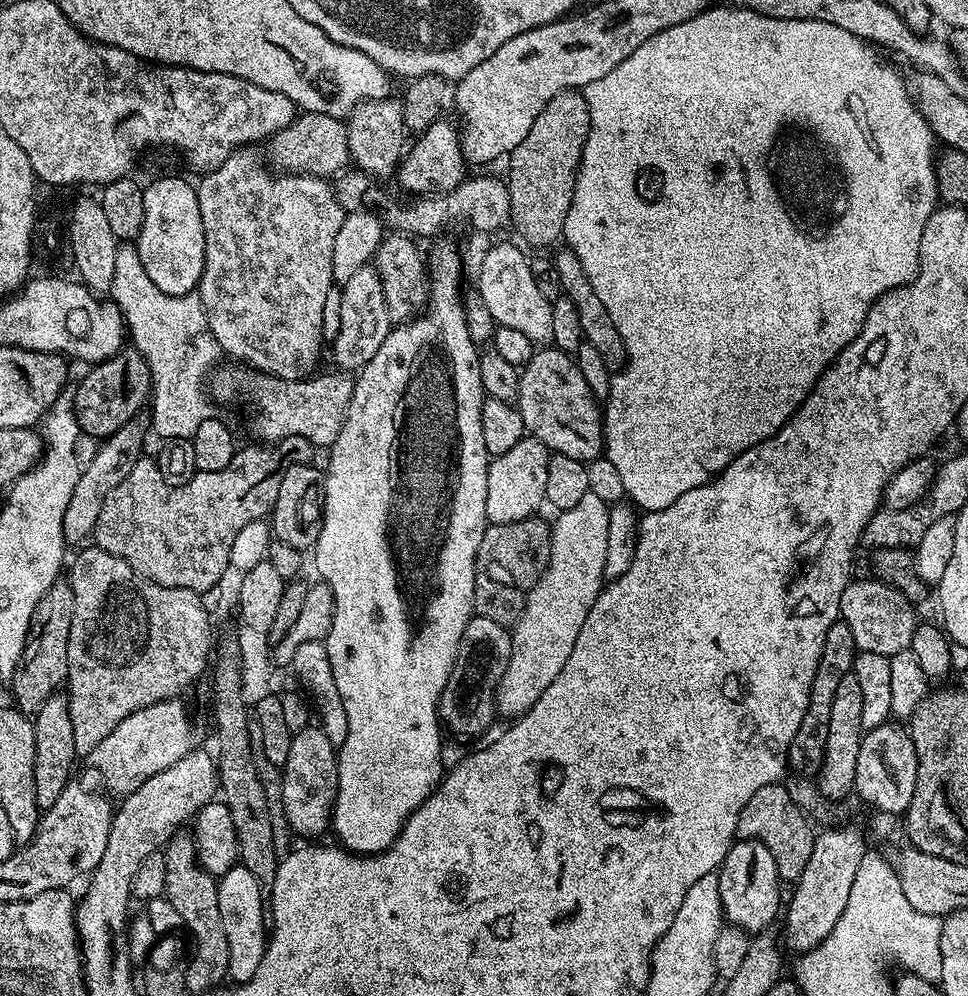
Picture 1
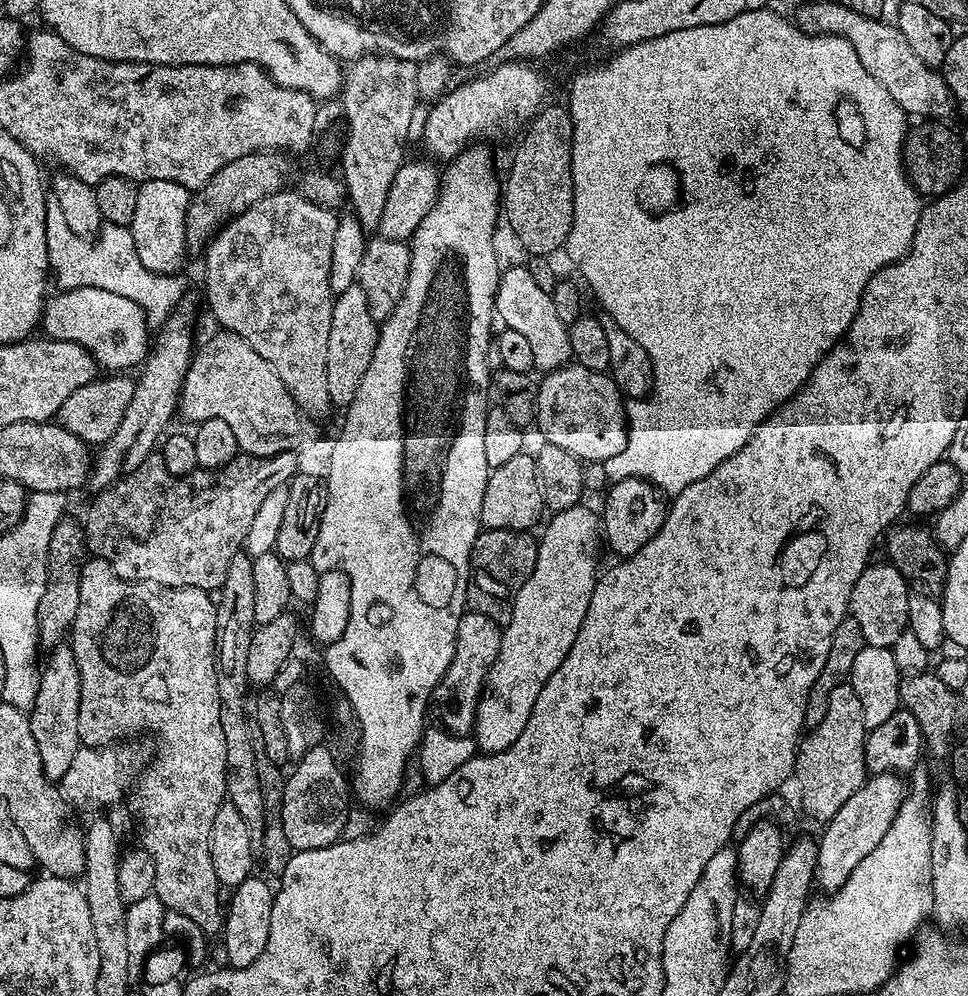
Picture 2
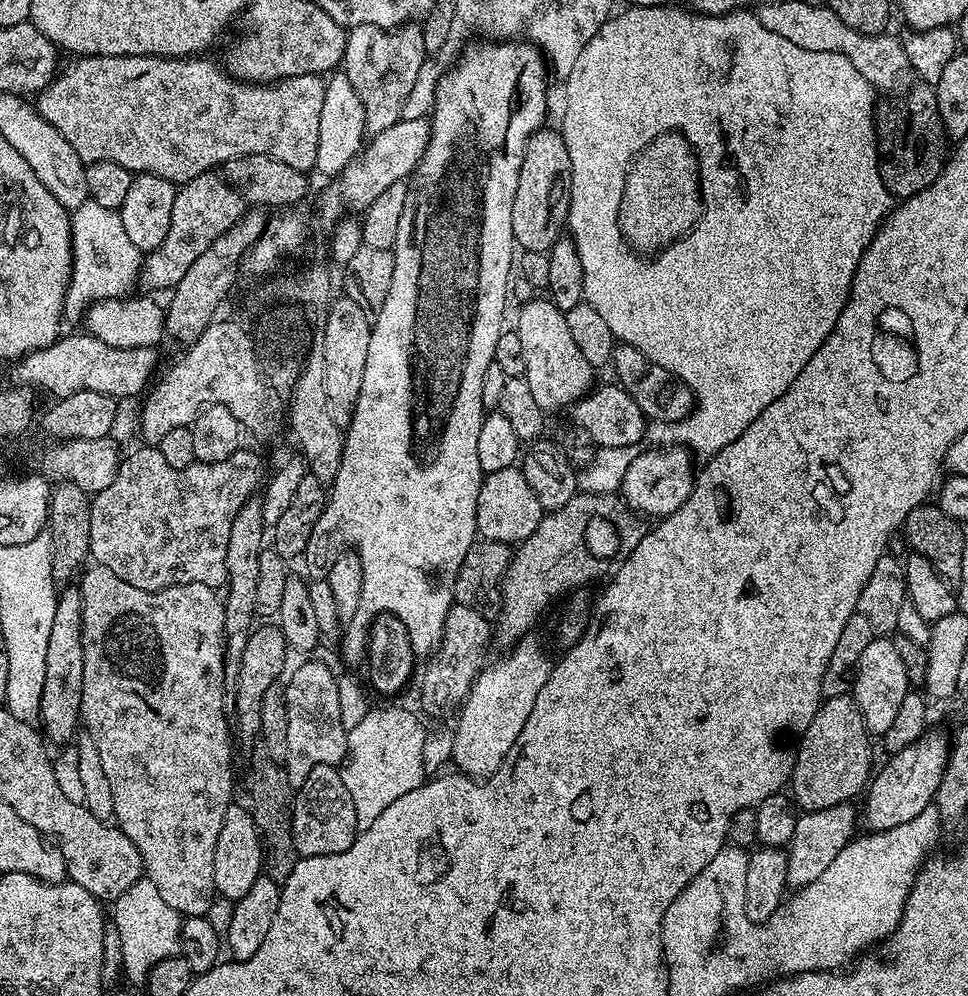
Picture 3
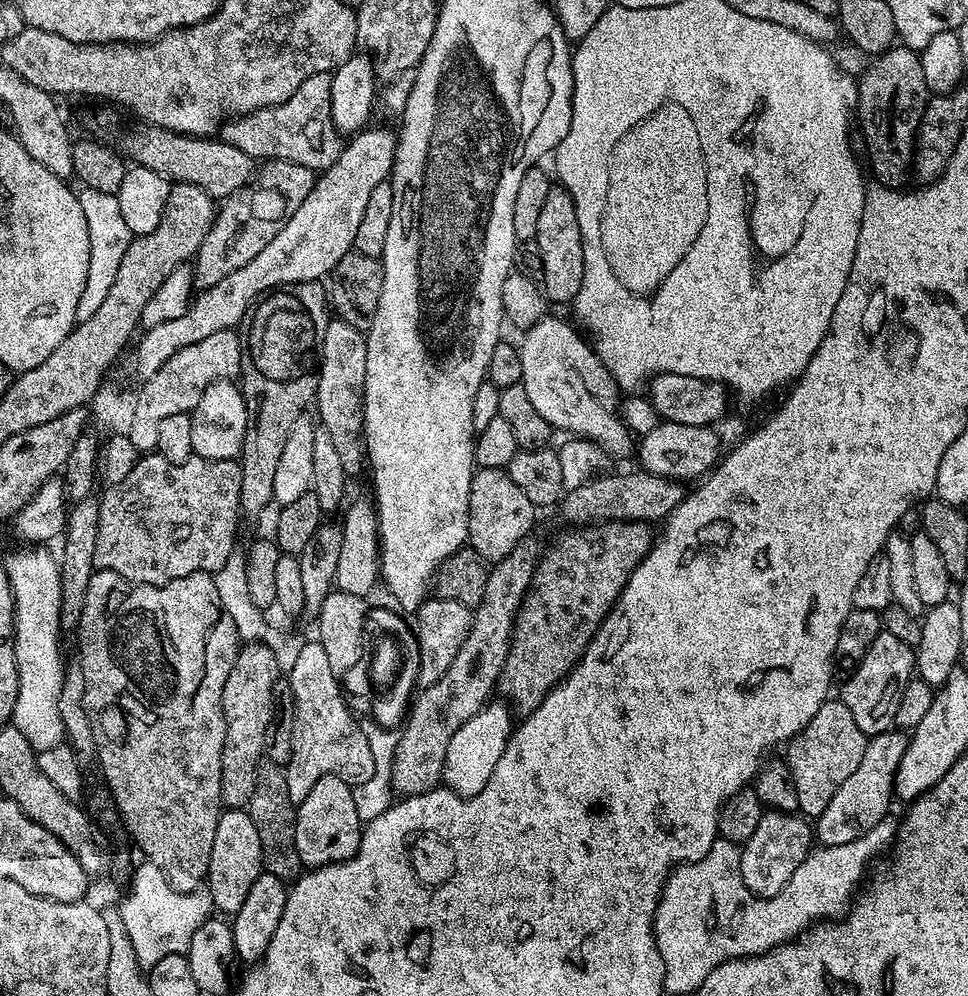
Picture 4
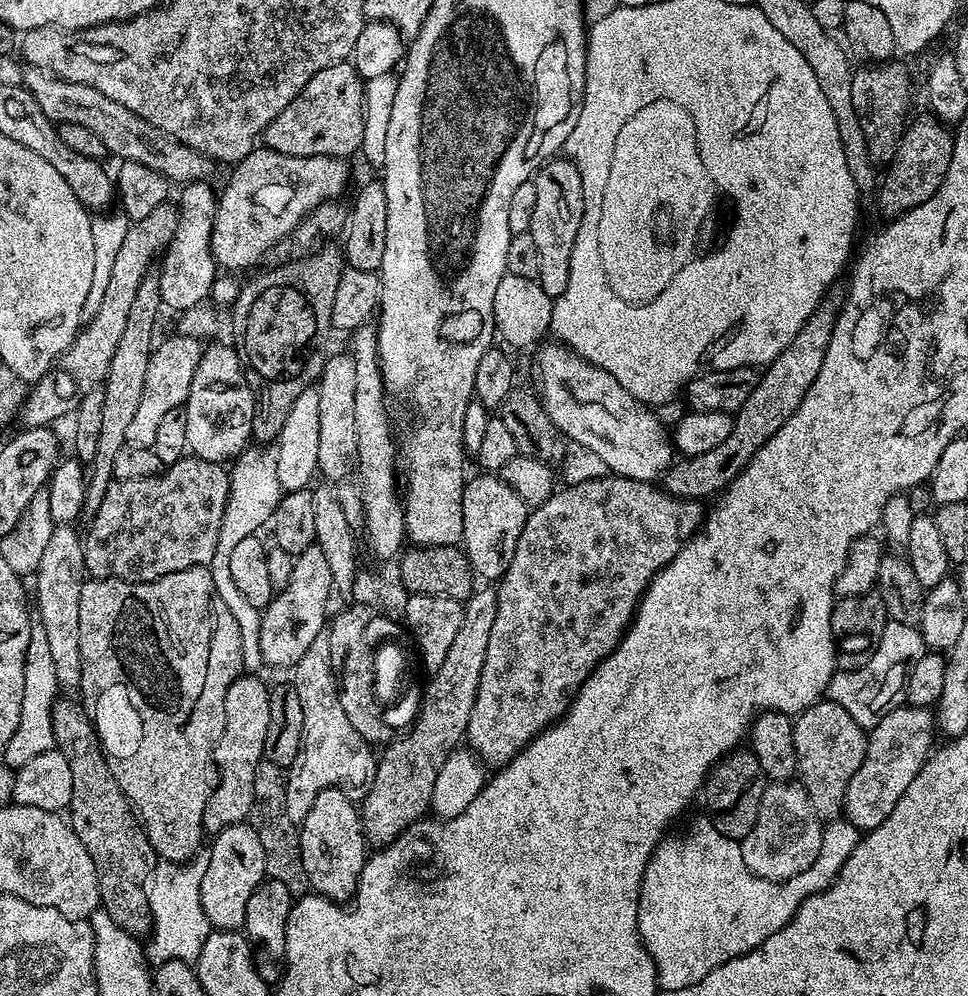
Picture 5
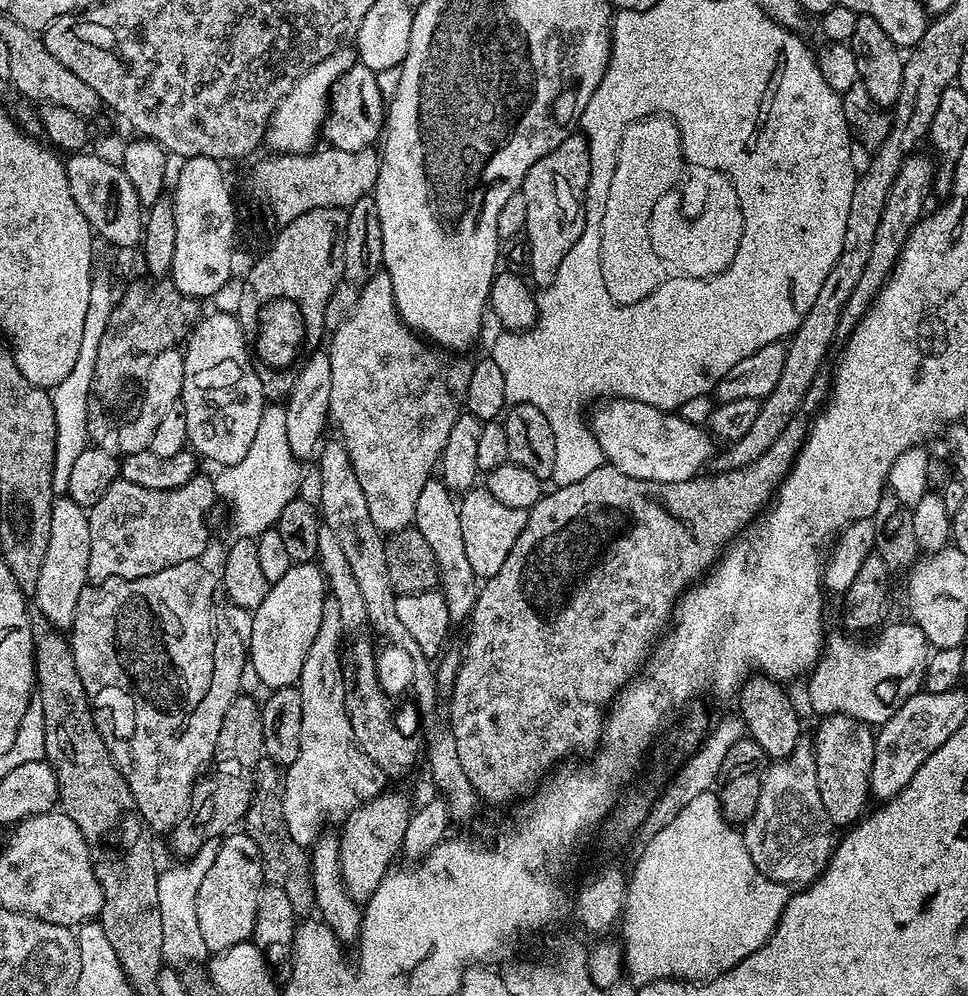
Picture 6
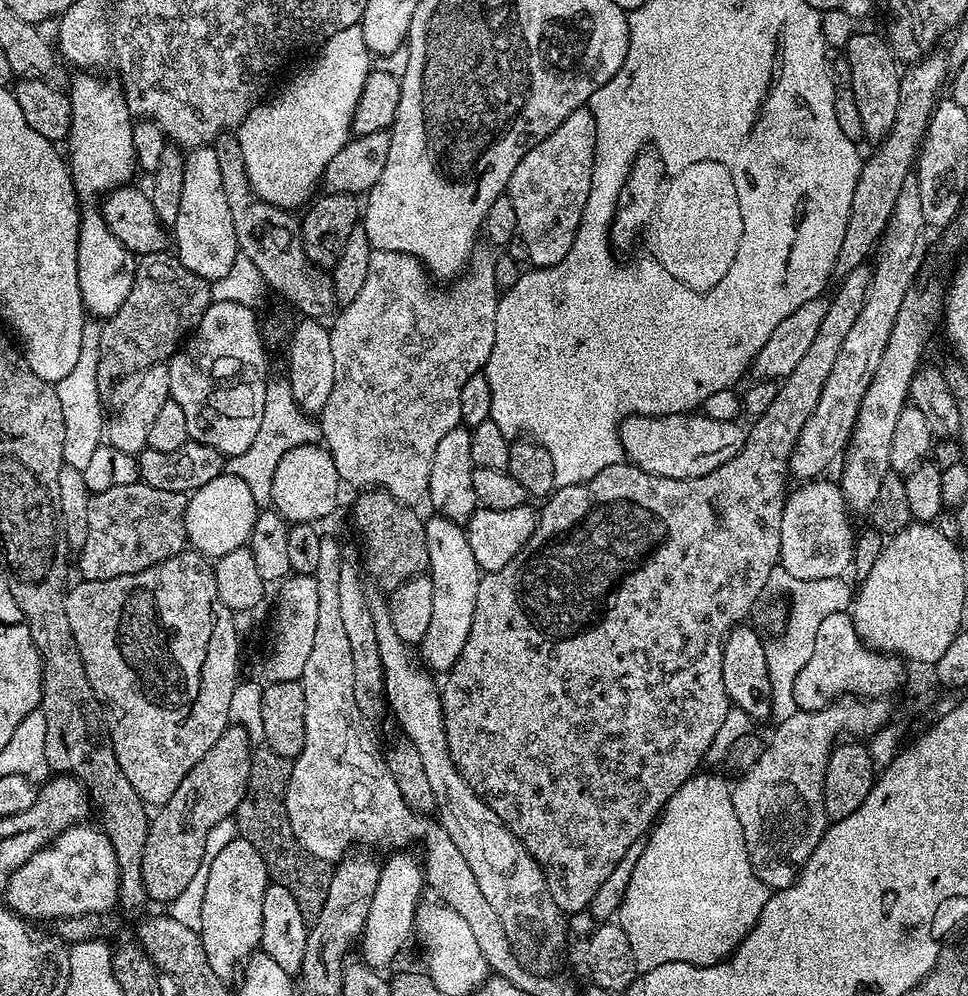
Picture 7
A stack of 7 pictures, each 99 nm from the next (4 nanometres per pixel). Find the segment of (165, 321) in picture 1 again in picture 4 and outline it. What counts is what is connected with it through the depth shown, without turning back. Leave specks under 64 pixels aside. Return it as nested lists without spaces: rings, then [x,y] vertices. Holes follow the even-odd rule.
[[[81,187],[78,195],[82,214],[86,214],[86,230],[90,234],[90,270],[86,272],[86,290],[82,290],[82,298],[78,298],[76,315],[77,321],[81,321],[90,318],[98,311],[98,306],[102,306],[134,237],[130,226],[126,226],[126,221],[122,219],[122,209],[118,206],[116,194],[102,194],[102,190]]]

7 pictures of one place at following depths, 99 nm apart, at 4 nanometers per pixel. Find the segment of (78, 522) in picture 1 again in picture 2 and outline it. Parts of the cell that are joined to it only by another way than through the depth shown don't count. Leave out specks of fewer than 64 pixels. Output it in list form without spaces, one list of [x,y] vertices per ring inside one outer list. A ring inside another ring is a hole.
[[[173,314],[159,327],[157,334],[154,336],[154,343],[151,345],[150,351],[139,369],[140,376],[135,377],[136,389],[134,390],[134,398],[130,398],[130,407],[126,409],[126,418],[122,418],[122,422],[118,426],[118,430],[114,430],[114,434],[110,434],[110,438],[95,453],[94,467],[89,475],[87,487],[93,493],[103,492],[105,488],[112,487],[125,472],[137,468],[142,462],[146,462],[148,456],[153,455],[157,451],[158,445],[161,443],[162,437],[165,435],[168,423],[171,422],[172,416],[177,415],[178,405],[180,402],[180,388],[184,384],[186,378],[186,370],[192,364],[194,355],[194,343],[192,344],[192,332],[188,329],[188,320],[181,314]]]

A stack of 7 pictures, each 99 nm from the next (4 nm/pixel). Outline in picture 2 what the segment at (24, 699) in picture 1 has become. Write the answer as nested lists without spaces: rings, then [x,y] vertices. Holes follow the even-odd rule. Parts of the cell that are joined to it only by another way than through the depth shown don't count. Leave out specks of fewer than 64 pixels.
[[[64,518],[50,539],[46,588],[38,605],[37,634],[39,647],[51,650],[69,635],[74,618],[78,614],[78,590],[82,583],[82,566],[90,559],[84,529],[70,518]]]

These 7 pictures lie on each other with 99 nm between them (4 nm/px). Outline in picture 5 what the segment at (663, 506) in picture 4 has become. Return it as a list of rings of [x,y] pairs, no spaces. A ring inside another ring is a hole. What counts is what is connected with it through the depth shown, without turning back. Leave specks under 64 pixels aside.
[[[840,286],[833,287],[825,295],[814,310],[814,314],[810,314],[810,318],[802,326],[802,330],[798,330],[798,334],[794,336],[794,342],[790,342],[790,346],[786,346],[786,350],[782,350],[782,354],[778,354],[778,358],[774,358],[771,364],[763,369],[750,398],[746,398],[746,402],[742,402],[742,406],[734,413],[730,438],[725,438],[720,445],[714,446],[714,450],[706,450],[706,454],[685,456],[673,462],[662,477],[664,491],[680,500],[699,500],[701,502],[707,501],[707,496],[715,497],[717,494],[723,493],[728,483],[747,466],[750,458],[754,458],[754,454],[758,454],[758,450],[762,450],[762,446],[766,446],[766,442],[770,442],[770,438],[774,438],[774,434],[778,434],[778,430],[782,430],[786,418],[790,418],[794,414],[794,410],[798,410],[802,398],[806,398],[806,390],[810,390],[810,386],[814,386],[814,378],[818,378],[818,370],[822,370],[822,358],[826,358],[826,346],[830,346],[830,334],[834,334],[834,322],[838,318],[840,309],[844,306],[845,295],[845,289]]]

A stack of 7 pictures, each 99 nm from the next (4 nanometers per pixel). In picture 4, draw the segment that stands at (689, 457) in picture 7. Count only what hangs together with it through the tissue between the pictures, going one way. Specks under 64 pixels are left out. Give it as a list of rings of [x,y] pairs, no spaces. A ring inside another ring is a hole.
[[[552,314],[545,315],[535,325],[523,333],[524,341],[519,341],[520,357],[522,358],[522,378],[520,383],[530,398],[530,403],[553,429],[570,432],[576,438],[583,438],[597,444],[612,458],[633,455],[634,436],[628,431],[620,415],[622,391],[617,377],[610,374],[610,370],[600,360],[595,347],[587,339],[583,340],[570,325]]]

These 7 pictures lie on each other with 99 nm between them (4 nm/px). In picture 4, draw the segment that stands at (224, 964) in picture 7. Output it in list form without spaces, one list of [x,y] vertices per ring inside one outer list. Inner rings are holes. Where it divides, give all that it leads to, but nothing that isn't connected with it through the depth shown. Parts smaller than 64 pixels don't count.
[[[221,811],[218,830],[214,834],[214,850],[210,850],[206,881],[206,891],[212,897],[213,909],[220,914],[234,914],[242,910],[242,902],[246,902],[246,894],[250,886],[254,886],[254,878],[260,876],[263,867],[262,842],[258,842],[258,829],[247,811]]]

